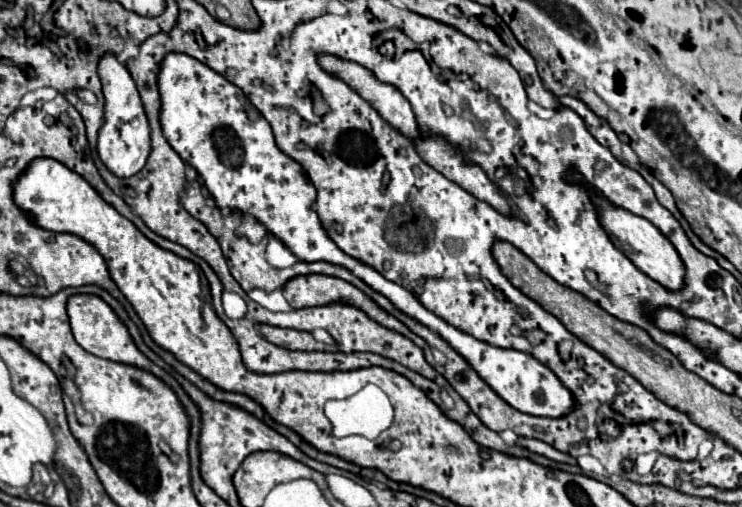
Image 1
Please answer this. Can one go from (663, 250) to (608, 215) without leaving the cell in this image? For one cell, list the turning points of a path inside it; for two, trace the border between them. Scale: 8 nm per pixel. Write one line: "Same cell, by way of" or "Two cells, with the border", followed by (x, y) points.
Same cell, by way of (635, 228)

